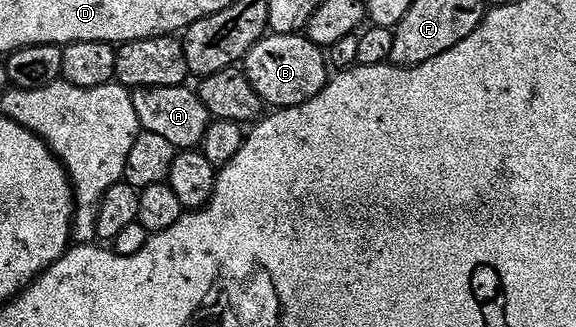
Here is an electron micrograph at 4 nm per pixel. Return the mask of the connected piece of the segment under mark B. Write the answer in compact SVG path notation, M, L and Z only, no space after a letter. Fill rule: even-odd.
M267 33L246 53L244 59L246 78L263 103L270 98L294 98L294 94L306 94L306 86L318 86L318 82L327 82L326 66L328 67L328 58L323 47L314 45L309 38L297 33Z

